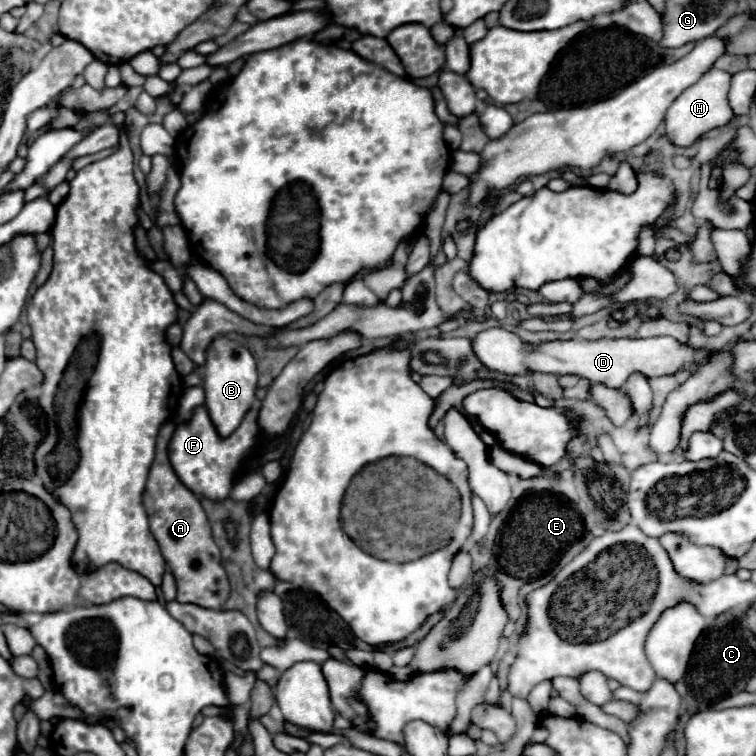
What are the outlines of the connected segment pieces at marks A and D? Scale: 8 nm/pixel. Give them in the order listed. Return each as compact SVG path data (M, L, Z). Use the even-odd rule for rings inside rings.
M166 421L160 427L158 443L156 443L156 459L150 467L148 483L144 489L144 509L150 519L150 531L154 539L160 545L162 557L166 561L166 569L174 575L178 585L178 597L180 603L194 603L210 609L222 609L222 605L230 597L230 581L222 567L220 549L212 539L212 531L208 525L208 517L198 501L198 497L176 477L166 447L170 443L170 437L176 429L174 421Z
M486 329L472 339L472 351L476 359L490 371L502 375L528 375L528 373L554 373L554 375L580 375L592 383L606 383L608 387L622 387L630 373L642 371L646 377L674 375L682 369L702 367L710 361L714 351L694 349L680 343L674 337L650 337L650 339L556 339L538 345L522 341L516 333L506 329Z

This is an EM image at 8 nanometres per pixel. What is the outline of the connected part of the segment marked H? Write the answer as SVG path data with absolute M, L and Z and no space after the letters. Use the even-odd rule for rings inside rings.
M710 69L706 71L706 75L702 75L702 79L698 83L694 83L692 87L688 87L666 111L666 133L668 139L678 145L678 147L690 147L694 141L700 139L702 133L726 125L732 117L734 111L728 103L728 89L730 89L730 81L732 75L728 71L722 69Z

